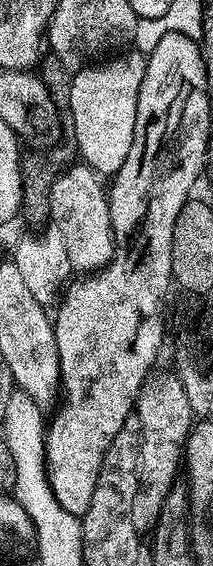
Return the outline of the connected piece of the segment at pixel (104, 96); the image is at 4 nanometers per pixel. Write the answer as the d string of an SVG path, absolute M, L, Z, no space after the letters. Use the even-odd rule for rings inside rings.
M125 51L100 63L89 63L72 74L67 112L74 117L77 151L80 160L102 178L112 178L119 167L123 167L127 151L131 151L135 107L145 74L145 59L144 53Z

